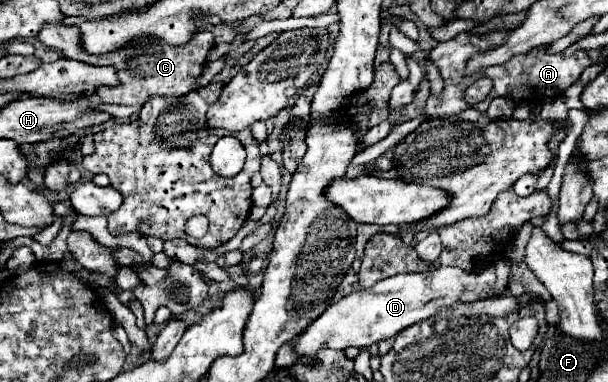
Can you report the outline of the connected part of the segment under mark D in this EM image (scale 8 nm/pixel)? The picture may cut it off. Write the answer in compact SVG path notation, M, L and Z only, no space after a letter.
M481 264L471 272L457 268L437 268L427 274L395 274L377 282L367 290L351 292L339 302L331 304L317 320L313 320L299 336L293 338L293 350L297 356L315 358L321 348L345 350L349 346L371 346L399 334L399 330L427 320L437 308L453 306L457 300L473 302L477 298L497 296L499 292L485 292L495 284L495 266Z

